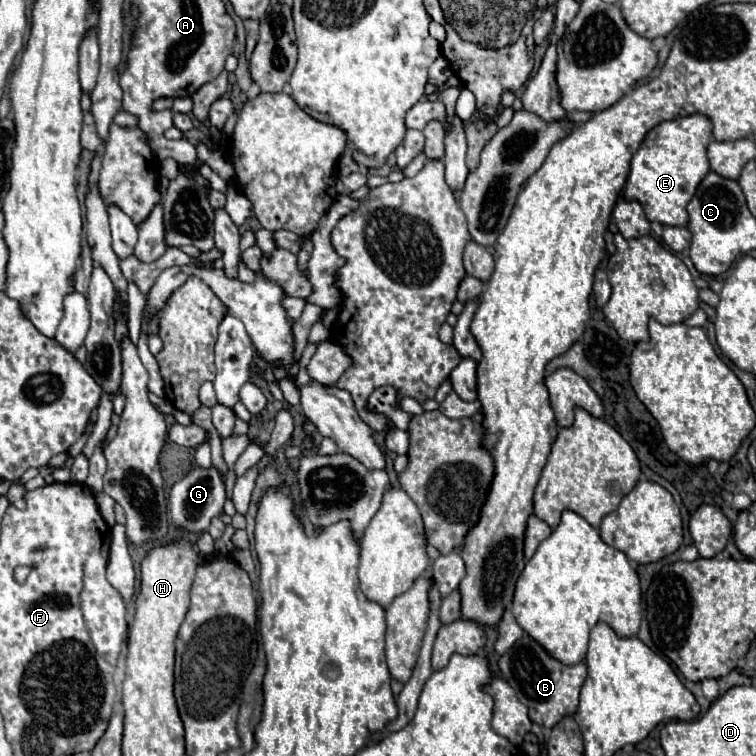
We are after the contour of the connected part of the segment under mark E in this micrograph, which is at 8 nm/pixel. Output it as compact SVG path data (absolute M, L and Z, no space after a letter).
M690 114L654 126L630 162L630 174L624 186L626 200L638 200L650 222L666 226L686 226L686 204L692 200L698 184L710 172L706 148L712 138L712 122L704 114Z

